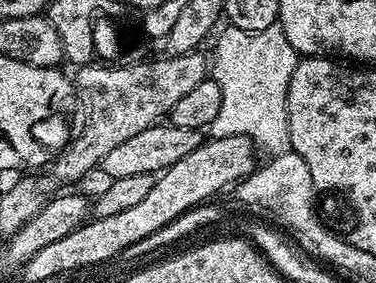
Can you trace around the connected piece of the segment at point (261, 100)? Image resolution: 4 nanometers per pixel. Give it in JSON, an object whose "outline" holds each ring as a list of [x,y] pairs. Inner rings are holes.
{"outline":[[[275,24],[260,32],[244,32],[240,28],[227,25],[226,30],[219,29],[218,43],[212,54],[212,77],[220,84],[222,100],[220,112],[216,120],[208,128],[213,137],[246,136],[250,137],[259,151],[267,150],[267,155],[273,156],[290,150],[290,133],[288,132],[288,112],[286,97],[288,84],[292,80],[292,72],[298,66],[300,56],[288,44],[288,36],[284,36],[282,27]]]}

